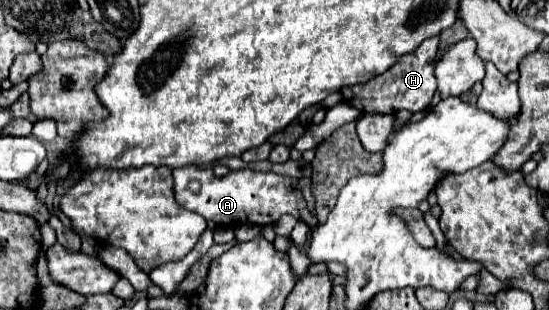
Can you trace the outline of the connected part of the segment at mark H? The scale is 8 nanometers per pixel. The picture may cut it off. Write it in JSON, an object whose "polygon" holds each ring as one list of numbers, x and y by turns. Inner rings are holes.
{"polygon":[[438,36,428,38,414,52,402,56,398,60,398,64,394,64,388,72,374,76,372,80,368,80,364,84,342,88,342,100,346,104,358,108,360,112,370,112,370,114,374,114,374,112,376,114,392,114,402,108,406,108,410,112,424,110,430,104,432,94,436,90,434,60,436,60,436,52,438,52,438,42,440,42]]}

